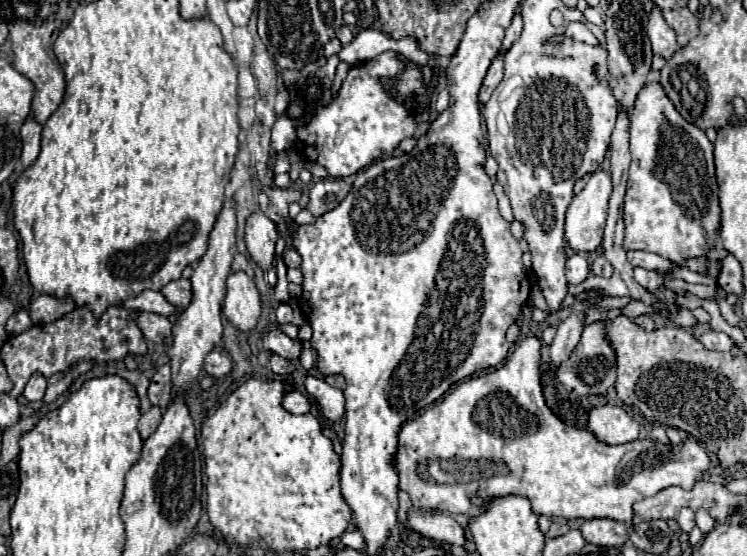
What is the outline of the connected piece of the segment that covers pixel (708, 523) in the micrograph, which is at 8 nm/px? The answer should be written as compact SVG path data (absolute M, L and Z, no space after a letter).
M706 510L696 512L696 526L702 530L702 534L708 534L714 528L714 520L708 516Z

